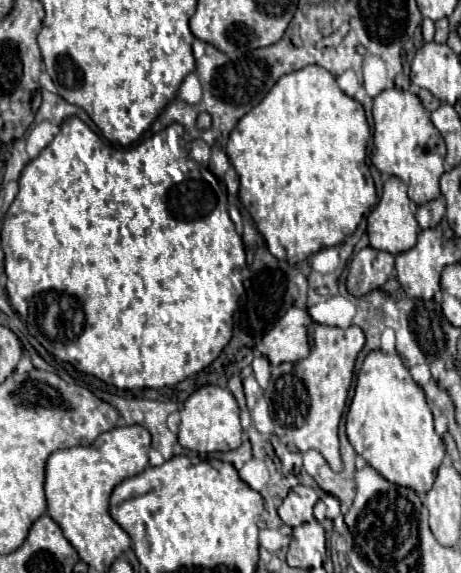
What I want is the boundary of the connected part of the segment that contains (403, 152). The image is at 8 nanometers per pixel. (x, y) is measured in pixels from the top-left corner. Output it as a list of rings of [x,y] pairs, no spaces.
[[[383,90],[379,96],[375,96],[373,104],[373,122],[375,122],[375,132],[373,132],[373,152],[371,152],[371,162],[373,166],[383,174],[383,176],[397,176],[401,178],[407,188],[409,188],[409,198],[415,206],[423,206],[431,200],[437,200],[441,196],[439,192],[439,178],[445,172],[445,142],[439,130],[431,124],[429,112],[421,106],[421,100],[405,90]]]

